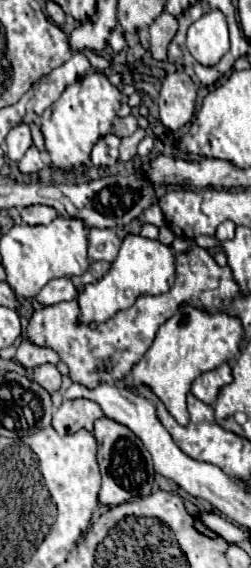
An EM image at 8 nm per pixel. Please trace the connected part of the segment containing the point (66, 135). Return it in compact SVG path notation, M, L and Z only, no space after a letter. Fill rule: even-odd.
M89 72L75 84L67 86L57 102L53 102L41 116L41 130L45 136L45 148L51 156L51 164L63 172L75 170L87 172L91 148L111 132L111 124L121 106L123 94L99 72Z

